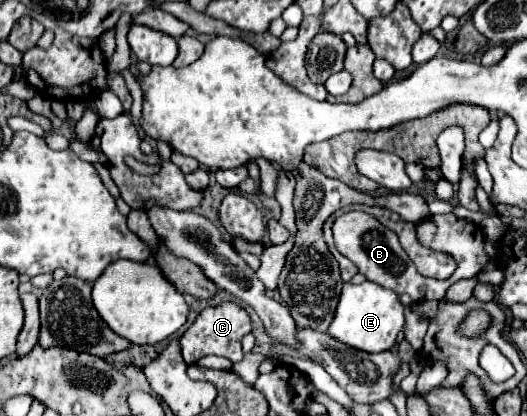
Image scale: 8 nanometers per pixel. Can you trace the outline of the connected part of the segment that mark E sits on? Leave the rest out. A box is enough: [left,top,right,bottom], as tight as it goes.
[328,282,404,354]

